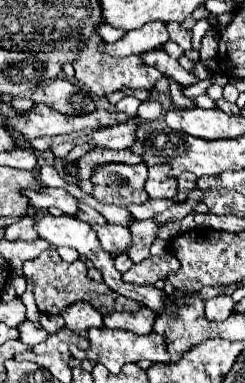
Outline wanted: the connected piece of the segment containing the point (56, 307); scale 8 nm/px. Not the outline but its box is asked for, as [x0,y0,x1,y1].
[24,250,142,316]

